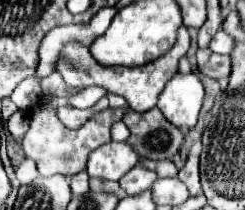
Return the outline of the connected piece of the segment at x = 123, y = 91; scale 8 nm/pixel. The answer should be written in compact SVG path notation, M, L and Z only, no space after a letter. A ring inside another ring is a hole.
M179 27L179 37L177 37L175 45L165 55L161 55L159 59L155 59L147 65L141 65L141 67L105 67L105 65L101 65L93 59L93 55L89 53L89 49L85 45L81 45L79 41L71 41L61 49L59 59L55 63L55 69L61 73L67 87L71 87L71 89L85 89L89 85L103 87L109 93L125 97L133 111L143 113L143 111L149 111L157 105L157 99L159 99L161 91L165 89L165 83L177 73L179 59L187 51L189 51L189 31L187 31L187 27Z

